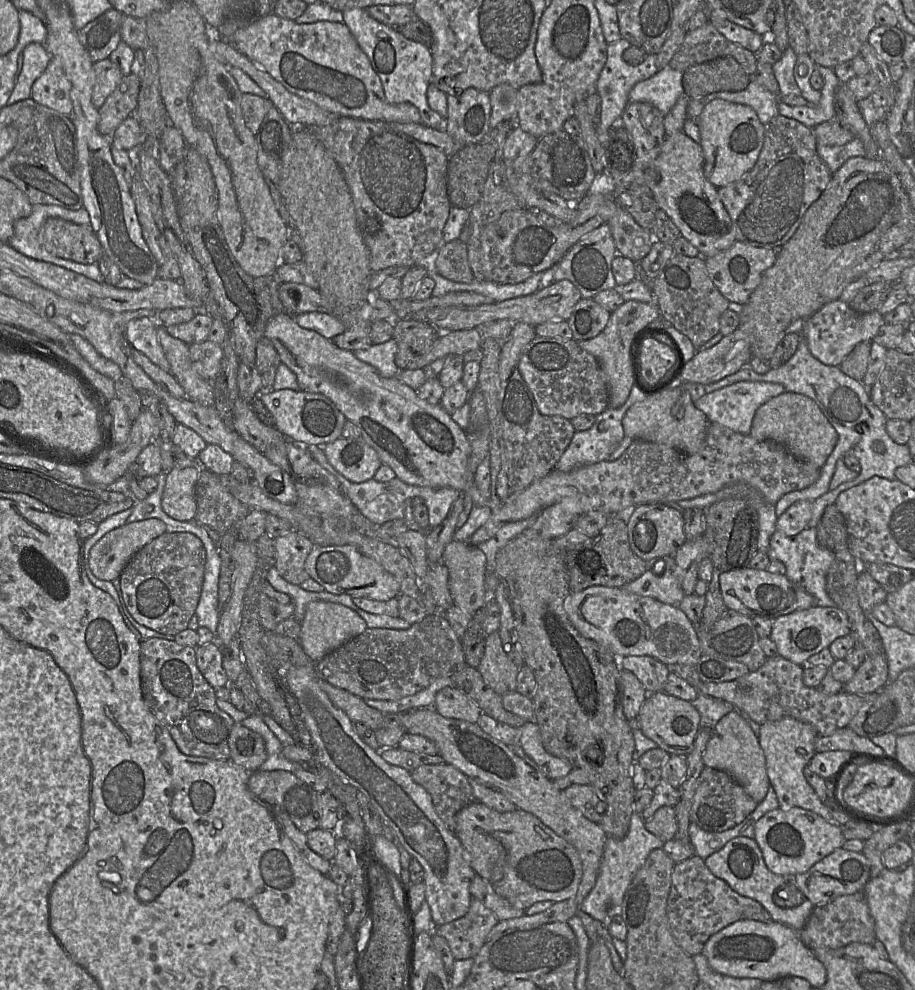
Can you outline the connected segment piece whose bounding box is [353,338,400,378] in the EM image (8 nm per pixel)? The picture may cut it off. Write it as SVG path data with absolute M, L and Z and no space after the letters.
M391 338L385 343L372 345L363 350L354 351L357 359L373 366L382 377L396 377L400 369L395 364L395 355L398 347L396 341Z

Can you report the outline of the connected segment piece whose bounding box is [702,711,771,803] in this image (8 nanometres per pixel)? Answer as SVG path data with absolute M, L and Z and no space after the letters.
M736 711L729 712L715 725L702 760L705 766L731 775L757 803L766 797L771 784L767 775L765 754L752 728Z

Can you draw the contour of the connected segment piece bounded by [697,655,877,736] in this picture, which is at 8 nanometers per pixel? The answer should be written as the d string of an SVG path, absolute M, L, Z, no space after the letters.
M780 655L767 658L762 667L735 680L720 683L701 683L699 694L714 697L745 711L756 723L777 721L793 717L814 727L819 736L828 736L836 730L848 727L851 719L877 698L877 692L852 694L845 691L827 695L803 682L802 665L793 663Z

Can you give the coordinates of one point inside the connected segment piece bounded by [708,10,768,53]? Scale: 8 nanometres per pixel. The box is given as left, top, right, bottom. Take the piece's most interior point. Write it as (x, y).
(748, 39)

